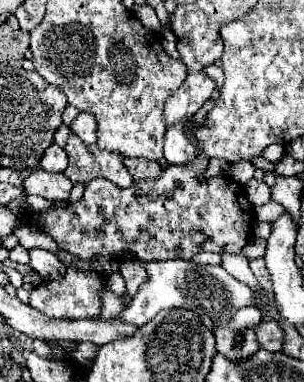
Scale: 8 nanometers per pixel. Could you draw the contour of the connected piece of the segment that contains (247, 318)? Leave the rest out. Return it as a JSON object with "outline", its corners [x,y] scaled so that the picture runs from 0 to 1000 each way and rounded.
{"outline":[[[845,804],[786,809],[747,856],[701,861],[714,887],[714,924],[734,924],[753,945],[806,945],[852,919],[832,856],[865,835]]]}

